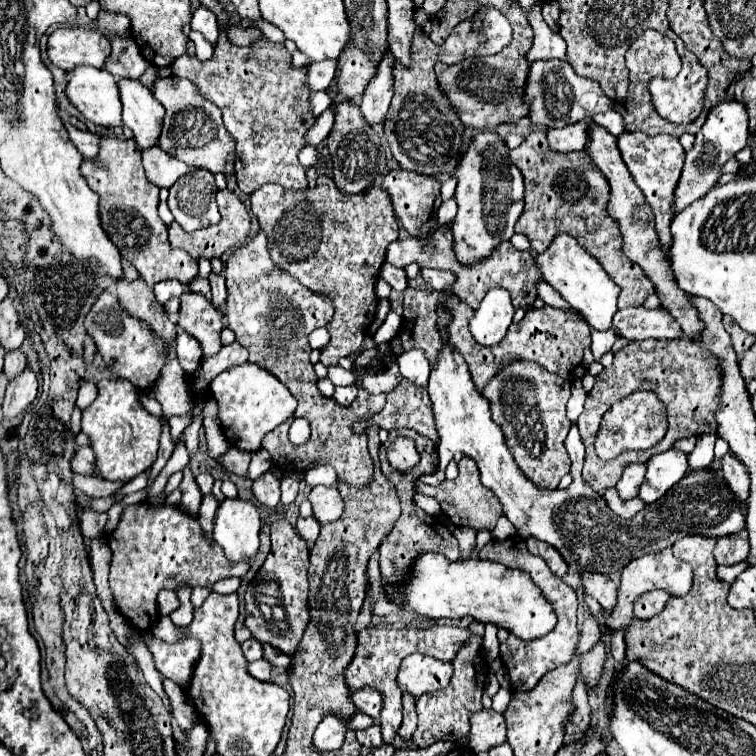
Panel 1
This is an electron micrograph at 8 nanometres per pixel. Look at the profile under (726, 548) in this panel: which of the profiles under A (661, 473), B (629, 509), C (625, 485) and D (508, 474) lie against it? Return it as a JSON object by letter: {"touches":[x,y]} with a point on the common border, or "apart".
{"A":"apart","B":"apart","C":"apart","D":{"touches":[730,534]}}

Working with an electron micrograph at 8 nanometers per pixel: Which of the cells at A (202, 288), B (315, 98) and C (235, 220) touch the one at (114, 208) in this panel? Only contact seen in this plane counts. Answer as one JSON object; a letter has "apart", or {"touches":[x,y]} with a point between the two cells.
{"A":{"touches":[191,281]},"B":"apart","C":{"touches":[178,248]}}

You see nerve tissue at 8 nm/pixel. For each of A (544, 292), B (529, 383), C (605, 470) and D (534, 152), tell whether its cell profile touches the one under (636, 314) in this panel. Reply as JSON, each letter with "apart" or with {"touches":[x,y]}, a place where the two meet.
{"A":"apart","B":"apart","C":{"touches":[658,338]},"D":{"touches":[629,307]}}

